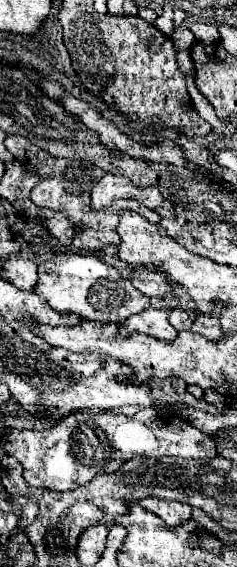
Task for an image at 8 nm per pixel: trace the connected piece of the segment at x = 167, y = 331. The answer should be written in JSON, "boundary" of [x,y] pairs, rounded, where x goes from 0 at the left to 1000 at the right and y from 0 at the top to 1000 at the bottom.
{"boundary":[[[620,545],[603,552],[578,552],[570,559],[511,570],[511,584],[519,584],[519,591],[586,584],[586,587],[646,591],[662,598],[705,598],[705,601],[730,601],[738,587],[747,587],[747,580],[713,570],[705,549],[688,549],[688,545]]]}

